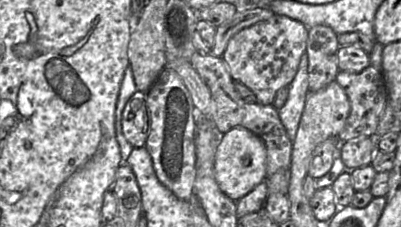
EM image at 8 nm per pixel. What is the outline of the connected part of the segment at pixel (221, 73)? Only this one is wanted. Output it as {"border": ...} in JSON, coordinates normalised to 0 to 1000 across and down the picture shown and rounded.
{"border":[[[486,229],[474,260],[481,300],[499,330],[504,352],[524,392],[534,445],[534,507],[529,542],[546,595],[569,581],[586,559],[608,559],[646,599],[666,661],[666,775],[673,775],[701,744],[723,740],[731,626],[721,612],[713,568],[701,537],[681,458],[648,458],[611,449],[591,410],[584,383],[571,304],[554,251],[526,238]]]}

